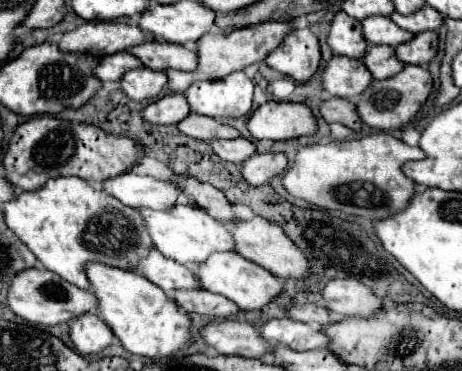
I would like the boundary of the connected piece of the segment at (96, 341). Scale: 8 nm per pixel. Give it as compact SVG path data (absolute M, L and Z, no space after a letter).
M85 313L85 317L79 317L69 325L71 325L71 341L75 343L75 349L81 355L99 355L113 343L115 337L113 331L101 317L93 313Z

